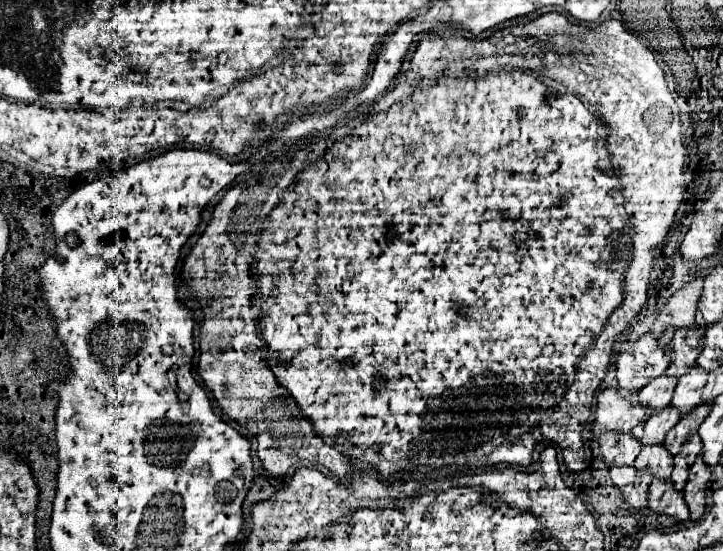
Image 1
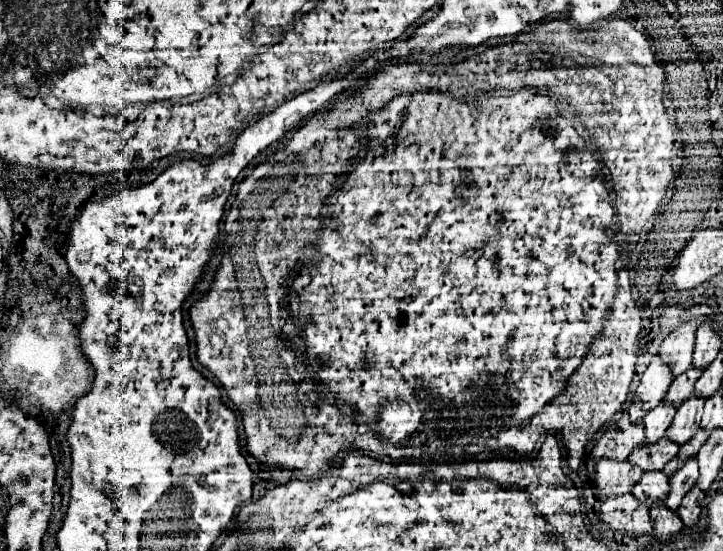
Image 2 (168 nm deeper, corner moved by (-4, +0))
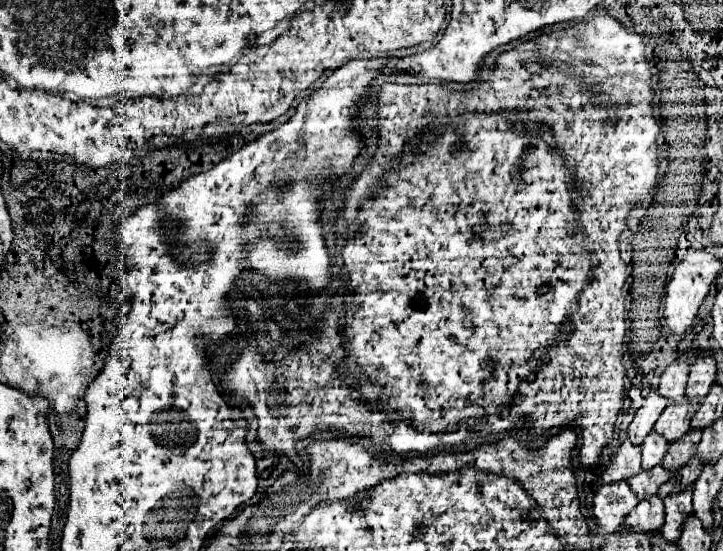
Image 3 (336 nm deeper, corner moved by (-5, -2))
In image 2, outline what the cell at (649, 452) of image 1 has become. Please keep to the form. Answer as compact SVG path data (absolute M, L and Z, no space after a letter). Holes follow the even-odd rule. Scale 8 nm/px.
M650 471L644 473L638 485L634 485L632 493L644 501L646 505L652 505L658 499L664 499L670 491L670 477L664 471Z

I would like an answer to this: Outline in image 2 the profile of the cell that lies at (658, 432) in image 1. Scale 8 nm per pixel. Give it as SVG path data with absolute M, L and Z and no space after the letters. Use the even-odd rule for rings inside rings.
M666 437L656 443L644 443L640 447L634 447L628 461L638 465L642 471L654 471L664 469L666 461L670 461L678 453L680 445L674 441L668 441Z

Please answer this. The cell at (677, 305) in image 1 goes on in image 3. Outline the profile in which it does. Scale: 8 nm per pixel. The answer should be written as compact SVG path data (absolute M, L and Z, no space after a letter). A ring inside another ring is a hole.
M677 359L667 367L667 371L661 375L661 383L657 387L657 393L663 395L669 405L683 403L685 397L685 385L687 385L687 375L689 375L689 363Z

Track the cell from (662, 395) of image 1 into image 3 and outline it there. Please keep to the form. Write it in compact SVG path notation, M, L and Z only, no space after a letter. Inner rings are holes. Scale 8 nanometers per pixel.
M653 431L651 435L647 435L647 443L643 443L643 469L653 469L657 467L665 453L669 451L669 443L663 443L663 437Z

